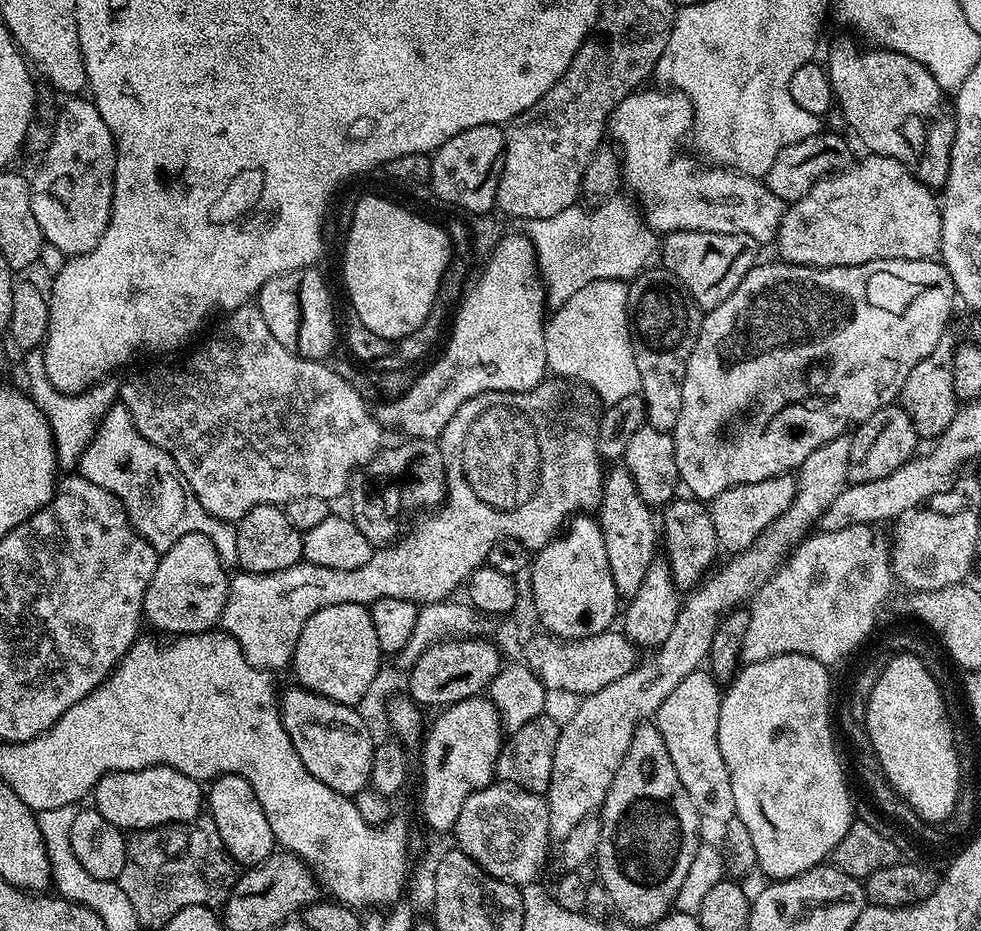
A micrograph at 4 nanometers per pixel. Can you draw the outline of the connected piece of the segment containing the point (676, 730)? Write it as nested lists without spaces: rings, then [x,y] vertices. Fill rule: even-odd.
[[[697,670],[686,674],[666,702],[658,706],[654,717],[657,730],[666,744],[666,754],[716,754],[718,746],[718,714],[722,688],[715,676],[708,670]],[[720,687],[720,688],[719,688]]]

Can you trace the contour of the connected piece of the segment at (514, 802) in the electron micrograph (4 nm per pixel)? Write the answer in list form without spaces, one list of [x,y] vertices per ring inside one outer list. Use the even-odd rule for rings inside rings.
[[[493,783],[466,798],[456,819],[455,836],[455,847],[486,870],[486,874],[507,884],[531,885],[544,864],[544,854],[550,845],[547,799],[515,786]]]

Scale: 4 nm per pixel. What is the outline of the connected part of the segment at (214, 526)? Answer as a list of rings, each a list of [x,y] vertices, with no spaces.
[[[140,436],[140,448],[104,448],[104,446],[86,446],[78,465],[79,475],[86,477],[94,486],[102,486],[102,490],[110,490],[122,502],[132,529],[150,546],[162,554],[182,534],[201,532],[210,537],[220,552],[220,558],[225,565],[236,564],[236,550],[233,537],[221,521],[209,516],[196,503],[195,496],[186,495],[180,471],[174,458],[168,452],[163,452],[146,438]]]

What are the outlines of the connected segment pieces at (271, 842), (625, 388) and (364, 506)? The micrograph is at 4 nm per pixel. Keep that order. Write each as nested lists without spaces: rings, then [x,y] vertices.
[[[233,772],[216,777],[206,792],[206,808],[214,826],[218,826],[224,848],[237,865],[251,866],[272,855],[277,847],[276,839],[270,830],[270,822],[266,822],[266,814],[262,814],[262,806],[254,794],[254,786],[250,786],[246,778]]]
[[[595,280],[570,294],[568,301],[547,317],[544,345],[547,371],[553,377],[584,385],[605,405],[617,404],[622,398],[630,398],[640,391],[625,281]]]
[[[405,439],[405,444],[396,444],[393,448],[381,447],[376,457],[369,464],[356,469],[350,481],[350,497],[352,496],[352,512],[350,518],[358,530],[374,546],[388,546],[401,535],[400,519],[407,508],[416,508],[420,504],[420,496],[429,492],[436,496],[445,491],[444,470],[440,462],[440,445],[434,440]]]

